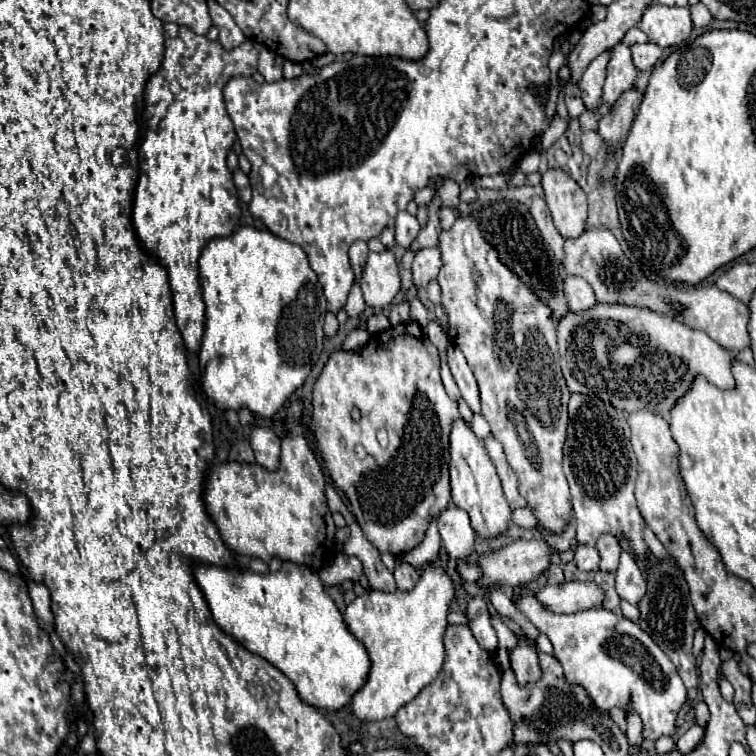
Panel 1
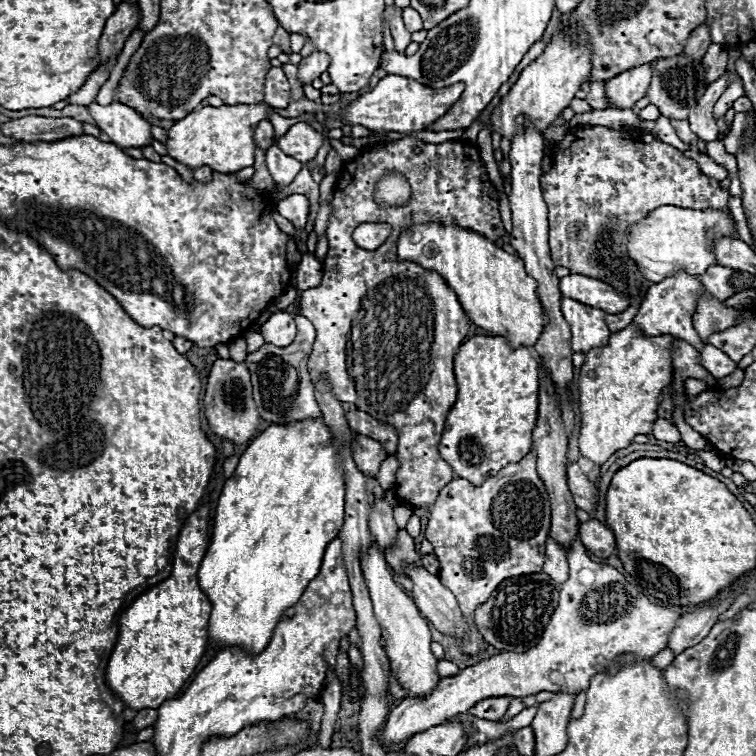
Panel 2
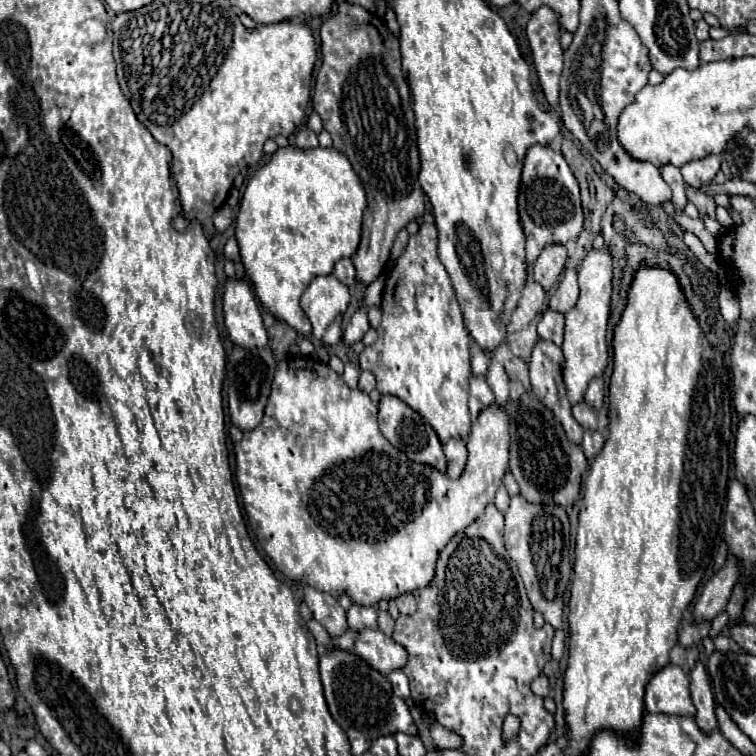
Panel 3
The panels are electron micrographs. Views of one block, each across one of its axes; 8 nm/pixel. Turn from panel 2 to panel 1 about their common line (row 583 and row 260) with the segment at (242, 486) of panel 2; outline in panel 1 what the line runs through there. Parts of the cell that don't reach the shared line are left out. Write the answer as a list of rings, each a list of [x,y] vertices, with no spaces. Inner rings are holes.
[[[241,226],[226,238],[214,238],[200,256],[200,286],[206,304],[204,338],[200,348],[200,372],[204,392],[220,408],[246,406],[260,418],[272,418],[280,406],[304,384],[322,352],[322,326],[326,298],[306,252],[268,230]]]

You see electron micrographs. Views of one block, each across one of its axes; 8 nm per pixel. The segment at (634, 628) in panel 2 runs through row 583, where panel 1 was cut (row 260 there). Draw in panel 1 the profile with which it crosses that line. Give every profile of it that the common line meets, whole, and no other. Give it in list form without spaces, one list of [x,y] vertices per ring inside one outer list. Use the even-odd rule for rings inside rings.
[[[596,228],[596,230],[586,230],[578,238],[568,238],[564,244],[564,252],[566,252],[564,256],[566,272],[586,278],[588,284],[594,288],[598,302],[632,304],[666,314],[674,320],[688,324],[690,328],[708,332],[708,336],[712,336],[718,344],[722,344],[734,354],[750,346],[750,336],[746,328],[750,320],[750,310],[744,302],[736,300],[734,296],[730,296],[728,292],[716,286],[702,286],[702,284],[682,286],[682,284],[668,284],[664,280],[646,278],[640,270],[636,270],[636,264],[632,264],[626,258],[626,254],[620,250],[618,240],[610,230]]]

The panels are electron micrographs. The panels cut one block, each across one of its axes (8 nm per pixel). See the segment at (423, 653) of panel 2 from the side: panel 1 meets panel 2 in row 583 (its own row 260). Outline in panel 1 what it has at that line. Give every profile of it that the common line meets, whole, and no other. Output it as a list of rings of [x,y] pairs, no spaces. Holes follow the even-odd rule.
[[[390,250],[368,254],[360,286],[364,292],[366,306],[382,310],[392,304],[394,296],[400,292],[400,276],[396,258]]]

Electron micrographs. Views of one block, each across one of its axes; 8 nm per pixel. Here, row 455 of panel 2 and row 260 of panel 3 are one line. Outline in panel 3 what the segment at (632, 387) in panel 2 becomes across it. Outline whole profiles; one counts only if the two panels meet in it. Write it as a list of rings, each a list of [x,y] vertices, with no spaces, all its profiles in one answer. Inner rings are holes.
[[[604,246],[600,250],[590,250],[582,266],[578,268],[578,286],[580,298],[576,306],[566,314],[566,330],[564,330],[564,384],[568,390],[570,404],[578,404],[584,398],[588,382],[594,376],[602,376],[608,364],[608,344],[606,344],[606,326],[610,318],[610,300],[612,300],[612,254],[610,248]]]

